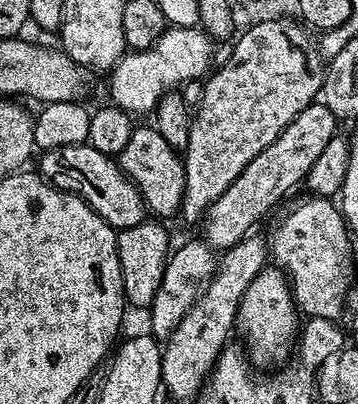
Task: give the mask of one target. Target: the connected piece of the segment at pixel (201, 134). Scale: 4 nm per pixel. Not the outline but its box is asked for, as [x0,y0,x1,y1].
[180,19,323,224]

